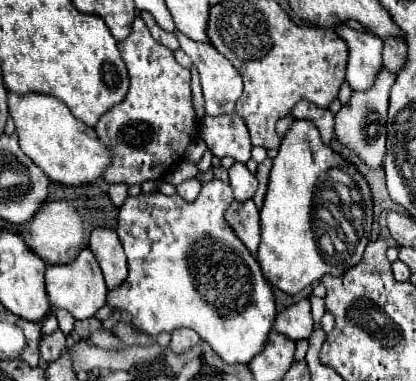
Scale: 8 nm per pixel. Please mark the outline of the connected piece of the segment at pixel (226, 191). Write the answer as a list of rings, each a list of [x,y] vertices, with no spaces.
[[[218,179],[210,181],[210,183],[204,183],[202,185],[202,191],[198,195],[198,199],[194,203],[186,203],[182,199],[178,199],[178,195],[162,195],[162,193],[148,193],[148,195],[138,195],[138,197],[128,197],[126,203],[120,207],[120,217],[118,217],[118,237],[124,245],[124,251],[128,255],[128,279],[114,291],[108,293],[108,305],[112,305],[114,309],[120,309],[120,311],[128,311],[132,315],[132,325],[138,329],[138,331],[144,331],[152,337],[156,337],[158,333],[162,331],[168,331],[172,333],[174,329],[180,329],[180,327],[188,327],[188,329],[194,329],[204,341],[208,341],[208,345],[226,361],[226,363],[244,363],[248,365],[252,361],[252,357],[256,357],[264,345],[266,345],[266,339],[268,339],[268,333],[272,331],[272,325],[274,325],[274,319],[276,319],[276,303],[272,301],[272,289],[270,285],[266,283],[266,279],[262,279],[262,271],[258,267],[258,261],[254,261],[254,257],[250,255],[250,251],[246,251],[246,247],[242,247],[240,239],[234,235],[234,231],[230,231],[228,223],[224,221],[224,211],[228,209],[228,205],[234,201],[234,193],[232,193],[232,187],[228,183],[222,183]]]

